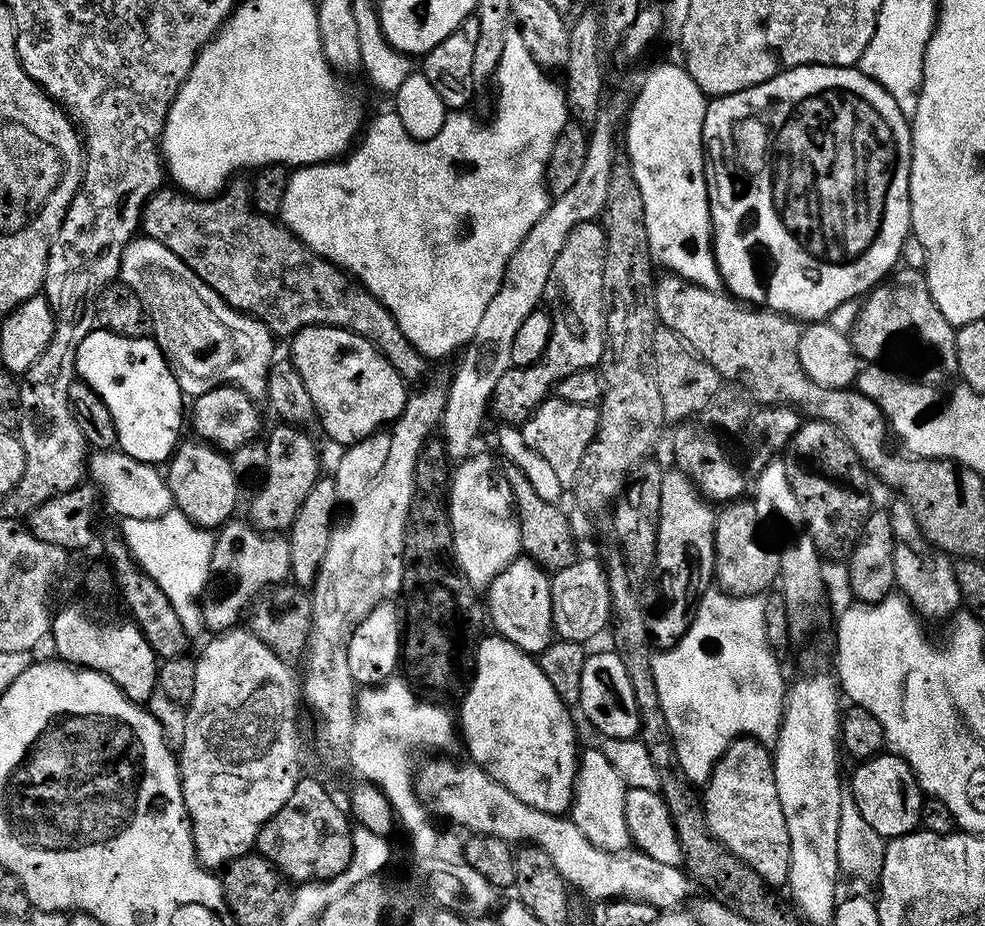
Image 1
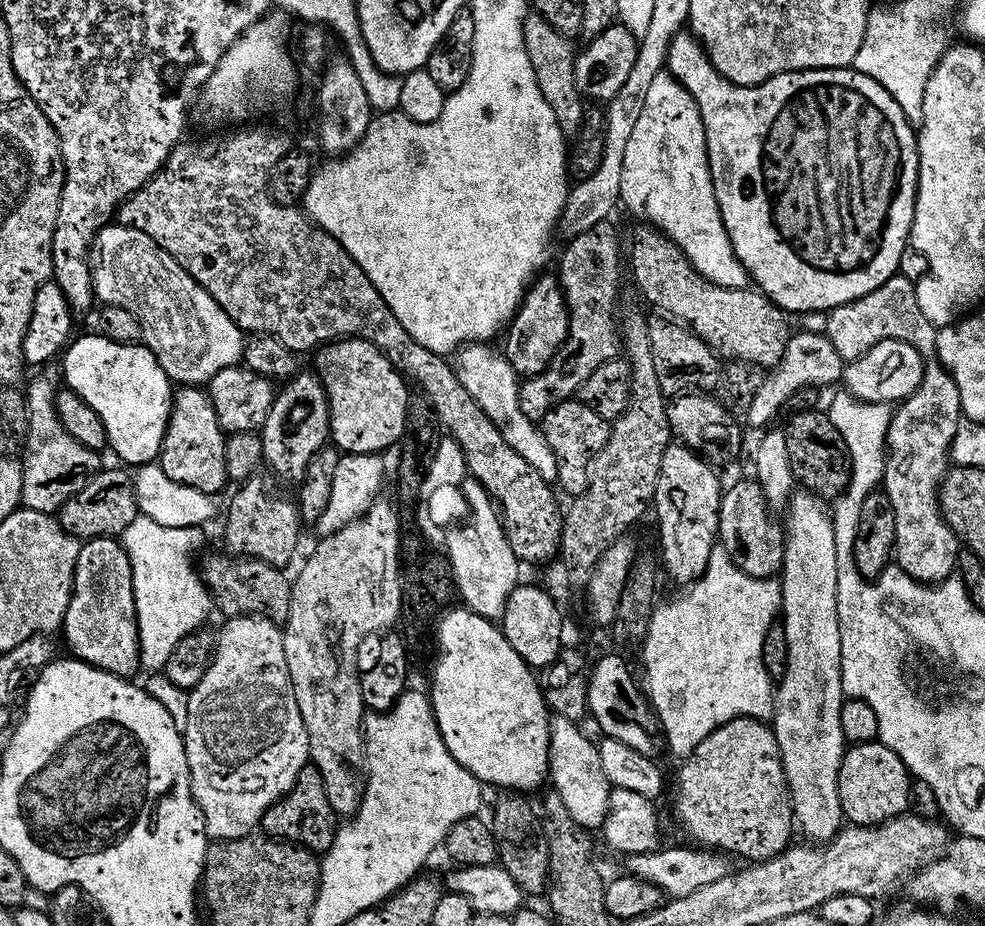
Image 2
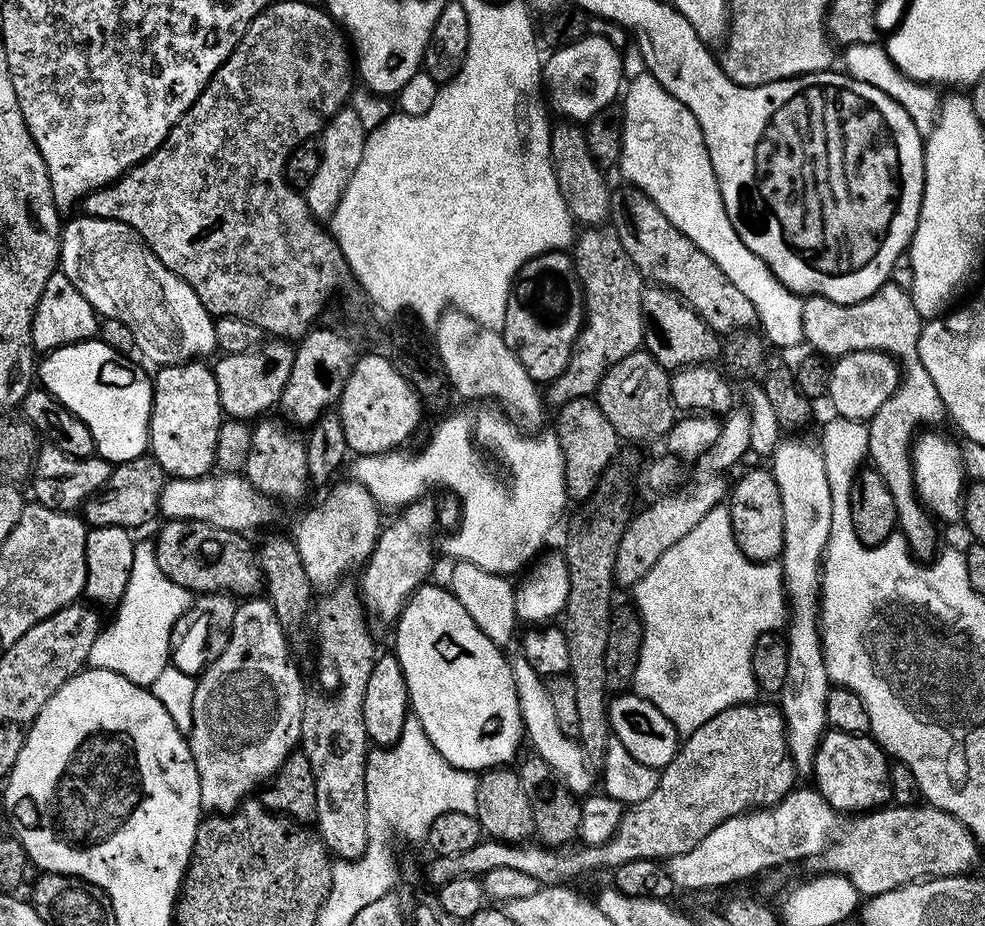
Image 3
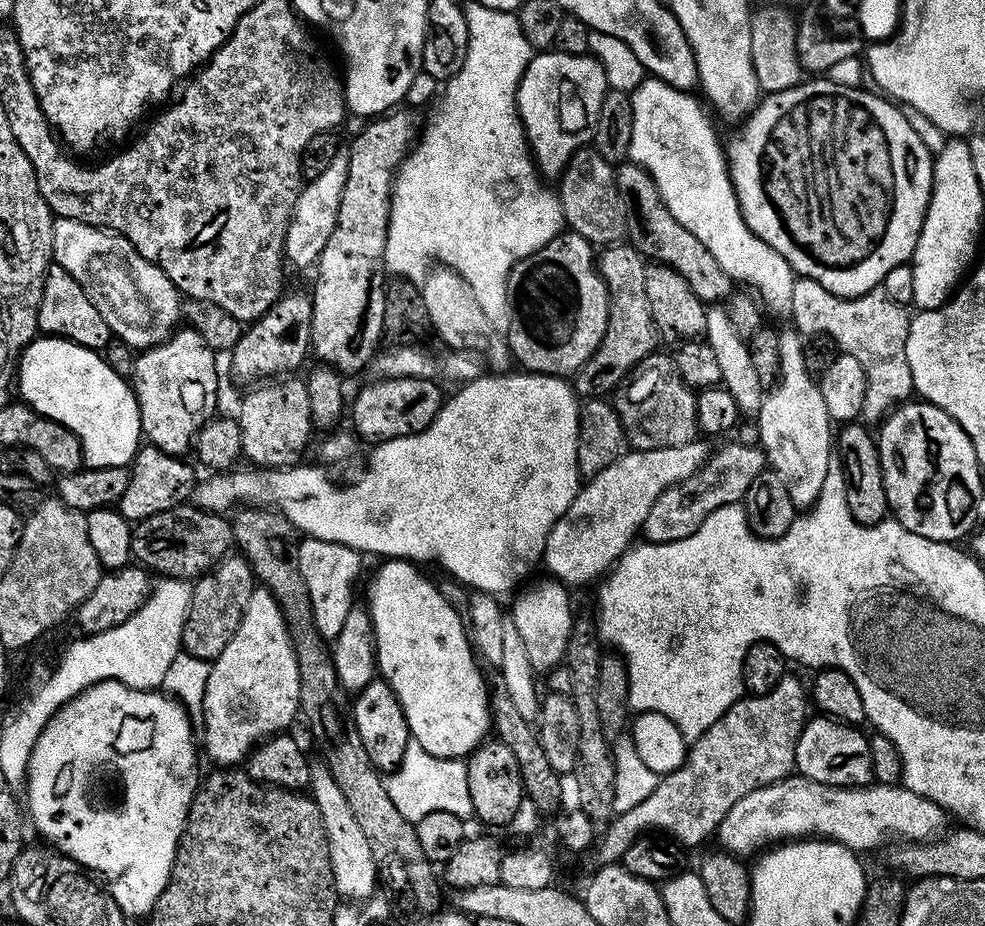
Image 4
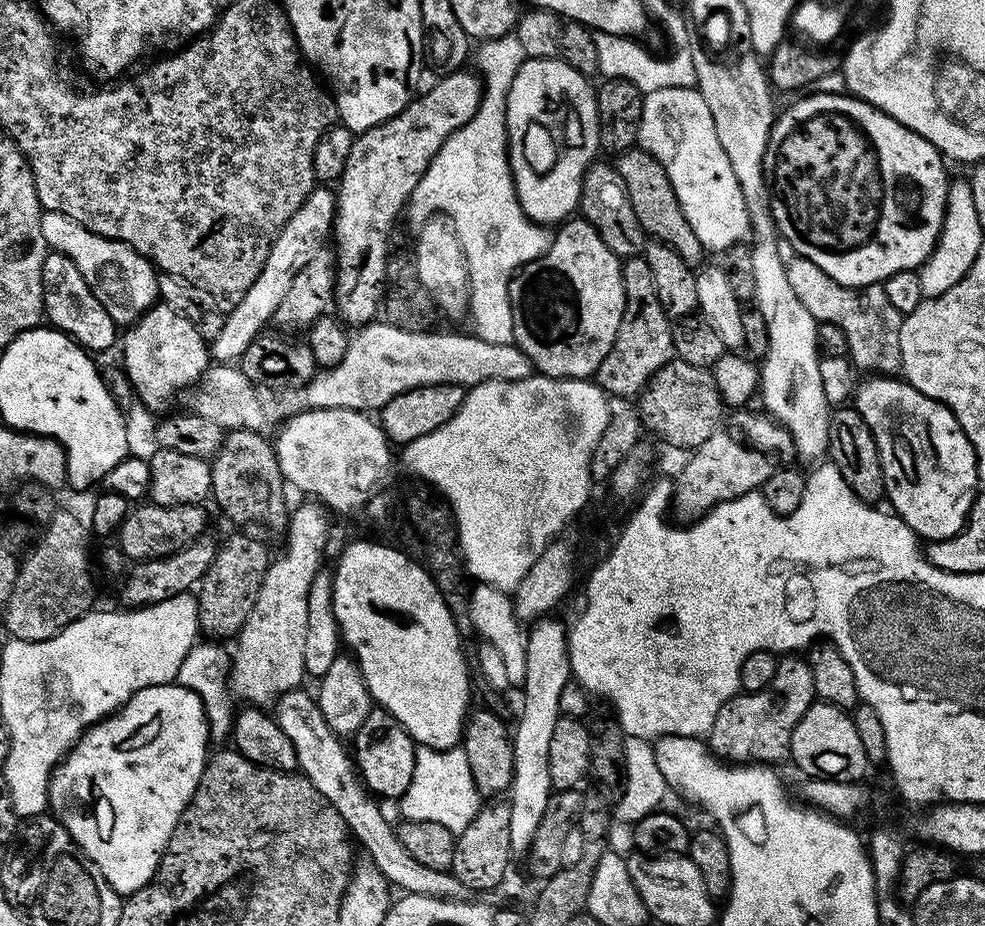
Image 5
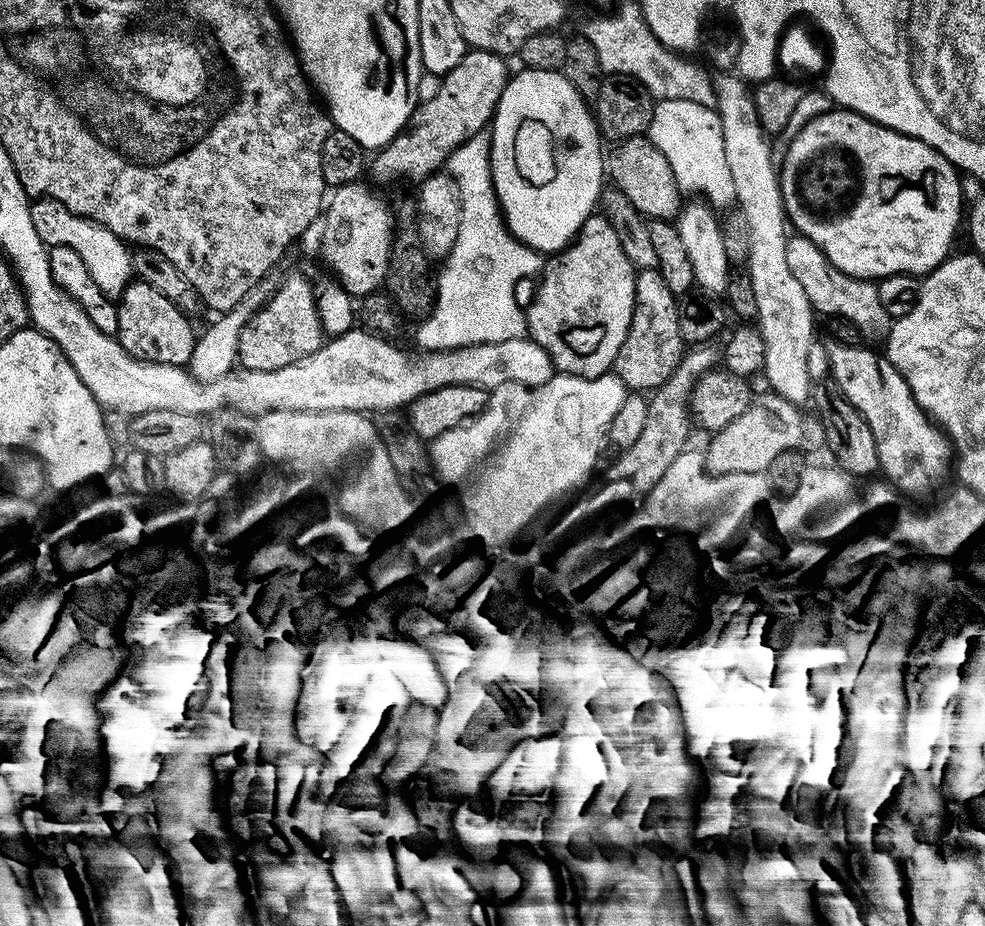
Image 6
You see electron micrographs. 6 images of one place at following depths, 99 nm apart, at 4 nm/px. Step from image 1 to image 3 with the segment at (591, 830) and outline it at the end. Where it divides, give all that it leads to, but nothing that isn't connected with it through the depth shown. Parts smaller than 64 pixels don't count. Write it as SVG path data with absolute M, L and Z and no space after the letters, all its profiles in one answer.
M523 654L513 655L511 662L518 706L524 719L527 735L530 737L530 744L532 740L535 755L540 756L553 768L553 772L567 786L569 791L576 796L587 795L592 790L590 788L594 782L594 774L589 768L591 765L588 763L584 748L581 747L579 741L567 736L558 726L558 722L554 718L554 702L550 702L545 677L538 675L534 666L530 666L530 662L526 662Z

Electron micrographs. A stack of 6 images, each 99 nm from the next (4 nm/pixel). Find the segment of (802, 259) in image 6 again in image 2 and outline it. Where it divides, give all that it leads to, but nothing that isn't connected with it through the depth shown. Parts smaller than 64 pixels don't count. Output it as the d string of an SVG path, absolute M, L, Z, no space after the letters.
M899 274L882 282L882 286L878 286L870 294L852 300L849 304L831 309L827 313L826 334L841 354L862 353L877 340L901 339L902 342L908 342L910 346L916 347L924 360L921 384L912 394L899 402L892 414L886 439L882 490L890 498L890 506L894 506L895 567L910 574L910 578L914 578L919 584L926 585L940 584L945 578L953 575L957 571L958 557L962 551L960 540L954 534L954 530L950 530L950 526L944 520L944 515L940 513L938 489L940 481L944 479L944 473L950 467L952 439L958 426L962 423L962 413L958 398L958 386L954 382L954 378L950 378L950 374L942 366L936 353L937 331L936 325L932 324L926 318L926 314L922 314L922 309L918 307L915 283Z

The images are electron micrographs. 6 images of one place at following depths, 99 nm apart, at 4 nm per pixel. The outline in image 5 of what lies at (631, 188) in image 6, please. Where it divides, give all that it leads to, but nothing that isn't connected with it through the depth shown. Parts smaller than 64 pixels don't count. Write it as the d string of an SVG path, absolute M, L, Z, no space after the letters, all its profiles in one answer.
M633 146L615 157L614 167L626 186L630 206L634 214L638 214L642 230L651 239L666 242L666 246L678 250L686 263L699 265L699 260L706 256L706 250L702 242L698 242L698 234L690 230L690 222L686 222L686 214L682 214L682 206L674 194L674 186L670 186L666 170L662 170L662 162L658 162L658 158L651 156L646 149Z

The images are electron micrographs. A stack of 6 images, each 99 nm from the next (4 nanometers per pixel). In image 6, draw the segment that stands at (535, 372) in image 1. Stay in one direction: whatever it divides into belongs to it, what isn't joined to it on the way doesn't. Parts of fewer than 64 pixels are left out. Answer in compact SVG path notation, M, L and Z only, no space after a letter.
M641 268L636 274L636 301L630 330L614 365L614 374L625 388L644 394L655 390L674 374L686 351L686 341L678 326L678 297L666 286L659 268Z

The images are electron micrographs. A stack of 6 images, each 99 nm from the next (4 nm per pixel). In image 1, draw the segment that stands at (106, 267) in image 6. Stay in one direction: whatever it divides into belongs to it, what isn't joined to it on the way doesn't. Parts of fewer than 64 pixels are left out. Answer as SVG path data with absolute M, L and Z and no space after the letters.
M141 235L132 239L121 251L118 280L121 284L127 284L140 296L150 313L151 339L155 340L162 350L185 397L195 398L206 394L206 390L232 384L245 392L251 400L260 402L265 399L268 370L277 355L277 341L263 320L229 306L206 281L198 278L194 270L190 270L190 266L186 266L186 262L182 262L182 258L178 258L178 254L174 254L174 250L162 246L162 242L153 240L150 236Z

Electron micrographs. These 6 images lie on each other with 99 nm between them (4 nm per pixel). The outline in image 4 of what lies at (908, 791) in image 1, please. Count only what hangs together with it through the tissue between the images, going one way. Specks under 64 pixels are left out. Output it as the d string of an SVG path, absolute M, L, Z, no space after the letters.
M823 714L813 715L805 723L802 734L796 743L795 771L814 782L822 782L839 788L862 788L865 784L873 783L868 736L865 733L860 733L860 731L859 727L851 724L842 724L840 721L833 720Z

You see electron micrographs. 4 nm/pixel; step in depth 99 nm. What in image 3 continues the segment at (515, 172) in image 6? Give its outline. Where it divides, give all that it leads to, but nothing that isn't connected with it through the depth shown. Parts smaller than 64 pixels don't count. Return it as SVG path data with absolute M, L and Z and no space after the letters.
M589 34L570 46L555 49L551 55L542 64L542 84L551 111L561 112L565 121L587 122L621 95L624 60L606 37Z

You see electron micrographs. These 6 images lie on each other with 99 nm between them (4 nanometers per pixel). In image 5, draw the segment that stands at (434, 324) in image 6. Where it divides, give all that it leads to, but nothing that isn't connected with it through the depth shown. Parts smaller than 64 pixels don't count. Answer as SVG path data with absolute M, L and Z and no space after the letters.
M514 34L499 36L493 40L483 41L475 49L475 71L483 85L484 93L480 99L478 110L470 122L458 130L454 130L446 138L442 150L430 162L426 174L418 182L415 190L414 205L423 214L443 214L452 217L454 226L460 235L460 241L468 263L468 286L470 289L470 317L475 335L486 342L513 343L514 322L512 307L508 297L508 284L513 275L520 271L531 260L536 260L552 244L553 233L547 227L534 223L520 209L516 197L516 187L512 184L512 173L508 170L508 131L506 130L506 102L508 91L514 82L514 74L525 62L522 46L518 46L518 38Z

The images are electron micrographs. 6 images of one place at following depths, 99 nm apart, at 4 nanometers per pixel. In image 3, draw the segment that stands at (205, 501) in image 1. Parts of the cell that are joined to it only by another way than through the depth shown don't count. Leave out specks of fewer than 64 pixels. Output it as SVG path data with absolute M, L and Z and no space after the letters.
M207 363L165 364L152 380L152 417L148 423L148 447L152 459L160 463L161 470L177 480L202 478L216 468L216 447L222 413L215 371L204 364Z

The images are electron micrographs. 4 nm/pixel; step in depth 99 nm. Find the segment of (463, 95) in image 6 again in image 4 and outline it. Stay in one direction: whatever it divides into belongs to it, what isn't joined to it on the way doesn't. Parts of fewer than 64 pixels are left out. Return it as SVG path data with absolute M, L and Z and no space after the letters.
M392 110L371 122L365 123L361 132L351 137L352 145L346 148L348 153L348 173L346 190L342 190L342 206L338 206L338 222L330 242L322 250L320 259L314 265L316 285L310 288L312 297L312 342L314 356L321 365L335 368L341 374L360 372L371 365L381 347L380 336L384 331L384 298L386 279L384 271L384 251L388 241L388 219L392 209L392 186L396 179L396 169L408 155L418 136L418 124L408 112Z

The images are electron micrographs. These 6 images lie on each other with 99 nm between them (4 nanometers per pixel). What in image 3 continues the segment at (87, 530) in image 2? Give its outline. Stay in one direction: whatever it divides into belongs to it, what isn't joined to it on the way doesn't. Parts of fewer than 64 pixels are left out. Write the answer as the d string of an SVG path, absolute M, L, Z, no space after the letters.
M151 455L139 456L125 464L115 465L106 482L94 494L90 494L82 505L82 519L88 526L118 526L137 530L151 522L160 512L160 495L166 483L166 473Z

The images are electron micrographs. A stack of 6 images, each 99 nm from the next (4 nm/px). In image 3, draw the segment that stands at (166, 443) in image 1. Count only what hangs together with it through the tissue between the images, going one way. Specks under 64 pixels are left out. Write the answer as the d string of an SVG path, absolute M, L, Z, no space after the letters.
M99 338L67 344L47 353L38 364L38 380L47 392L66 410L70 410L90 430L96 447L95 455L115 466L137 460L149 451L148 423L152 417L152 380L140 368L127 364L128 360Z

